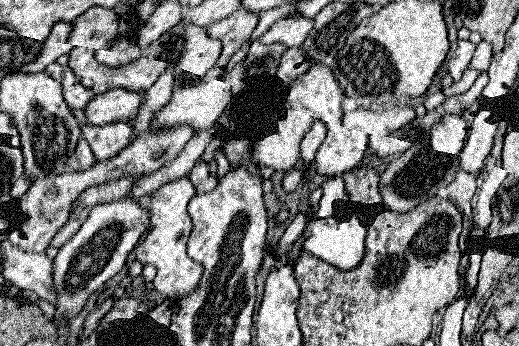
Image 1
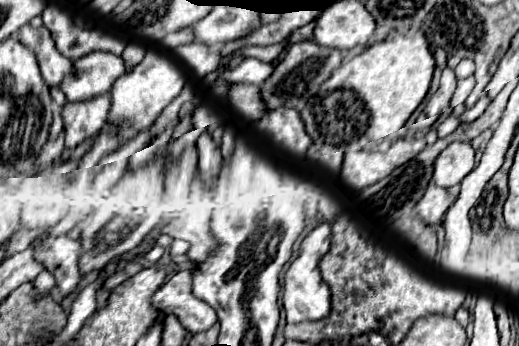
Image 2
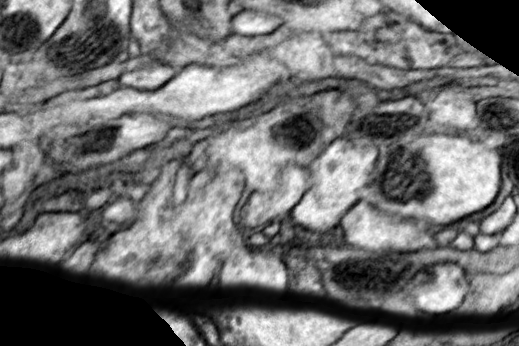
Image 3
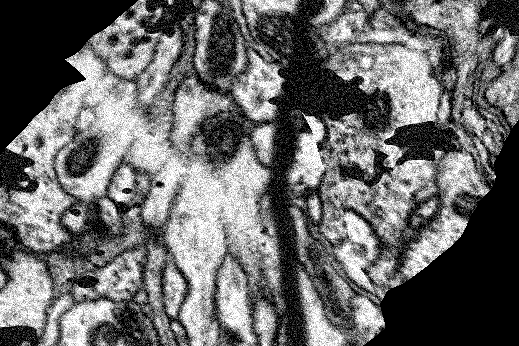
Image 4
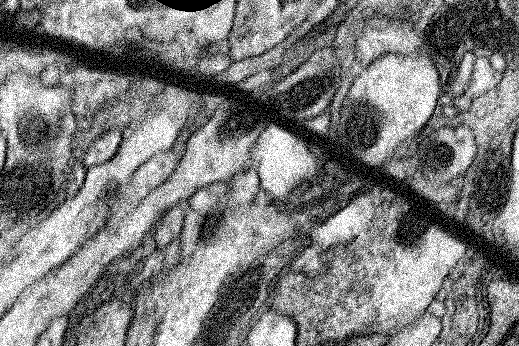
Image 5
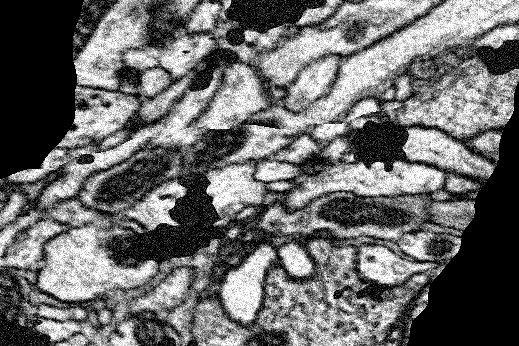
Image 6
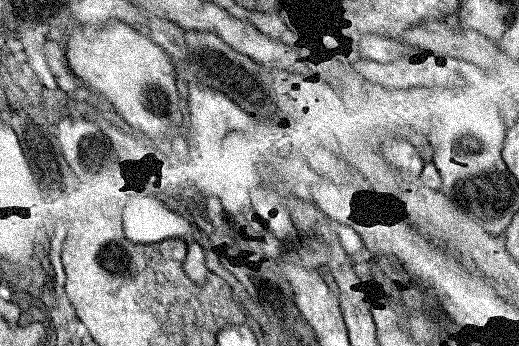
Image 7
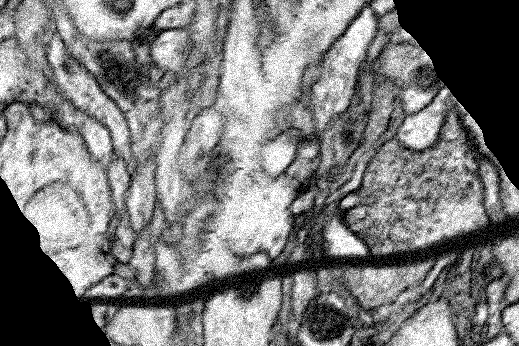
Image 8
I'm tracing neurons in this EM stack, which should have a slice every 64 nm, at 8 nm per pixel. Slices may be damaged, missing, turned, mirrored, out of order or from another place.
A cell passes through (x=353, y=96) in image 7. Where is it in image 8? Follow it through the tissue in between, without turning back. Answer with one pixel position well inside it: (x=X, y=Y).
(x=140, y=200)

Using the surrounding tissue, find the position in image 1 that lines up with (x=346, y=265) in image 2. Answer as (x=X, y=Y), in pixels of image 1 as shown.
(x=318, y=306)

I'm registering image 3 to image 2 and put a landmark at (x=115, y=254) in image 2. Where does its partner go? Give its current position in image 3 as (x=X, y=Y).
(x=61, y=172)

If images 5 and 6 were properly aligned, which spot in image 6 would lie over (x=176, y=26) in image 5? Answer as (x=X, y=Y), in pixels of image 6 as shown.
(x=110, y=38)

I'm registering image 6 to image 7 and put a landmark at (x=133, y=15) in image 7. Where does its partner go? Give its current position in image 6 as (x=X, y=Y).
(x=49, y=230)

